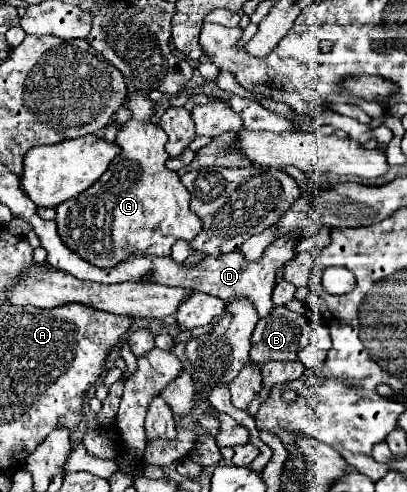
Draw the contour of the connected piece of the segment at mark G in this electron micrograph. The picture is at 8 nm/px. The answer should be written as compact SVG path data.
M129 93L125 107L131 111L131 119L119 129L115 139L115 143L121 147L121 153L111 161L109 169L89 189L85 189L77 197L71 197L69 201L63 201L55 209L55 223L63 243L79 257L97 267L115 267L121 259L135 253L165 257L171 253L171 245L177 239L191 241L201 231L199 217L189 209L189 191L181 183L179 175L165 167L165 161L169 159L165 151L167 133L151 121L151 117L155 115L155 103L143 93Z

